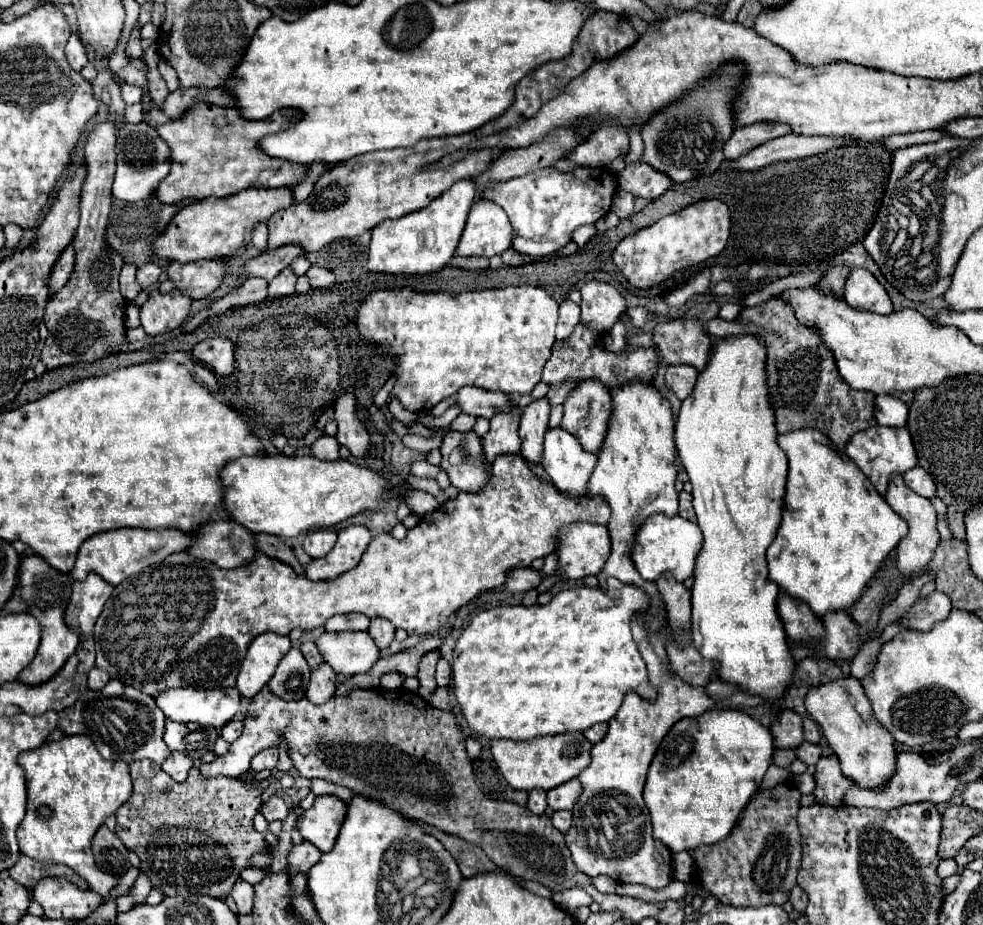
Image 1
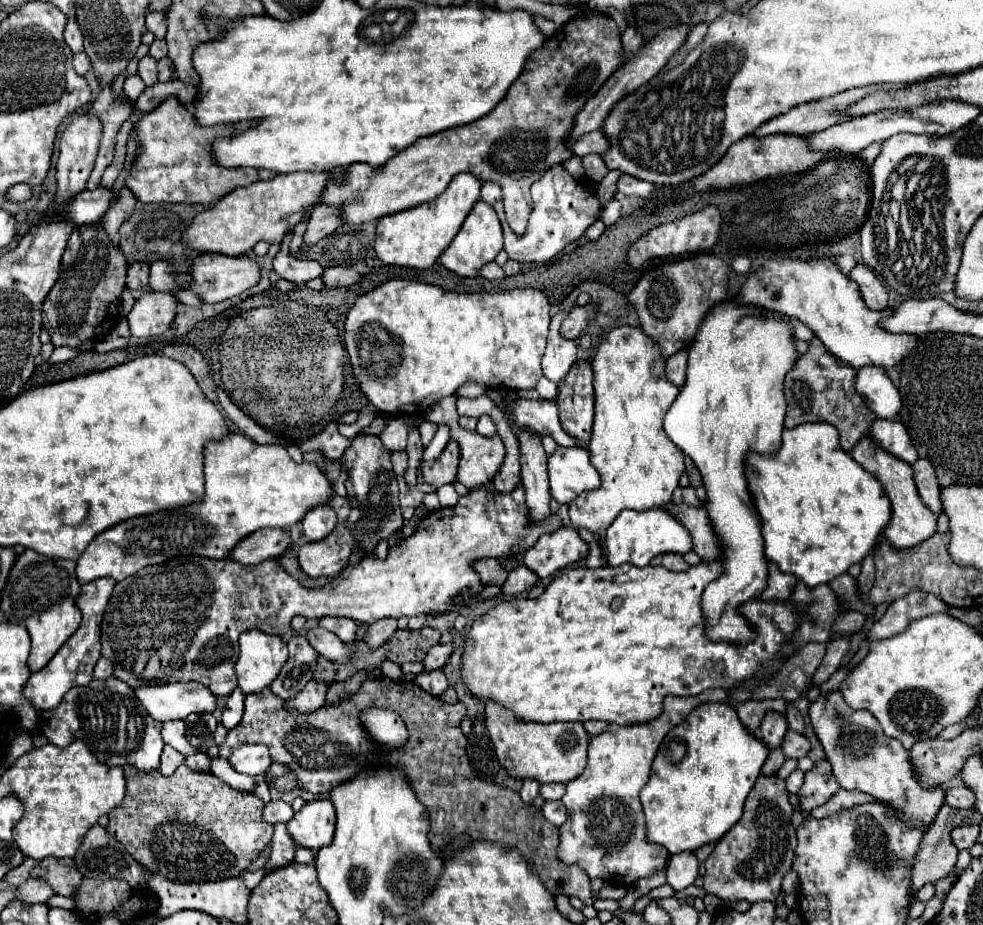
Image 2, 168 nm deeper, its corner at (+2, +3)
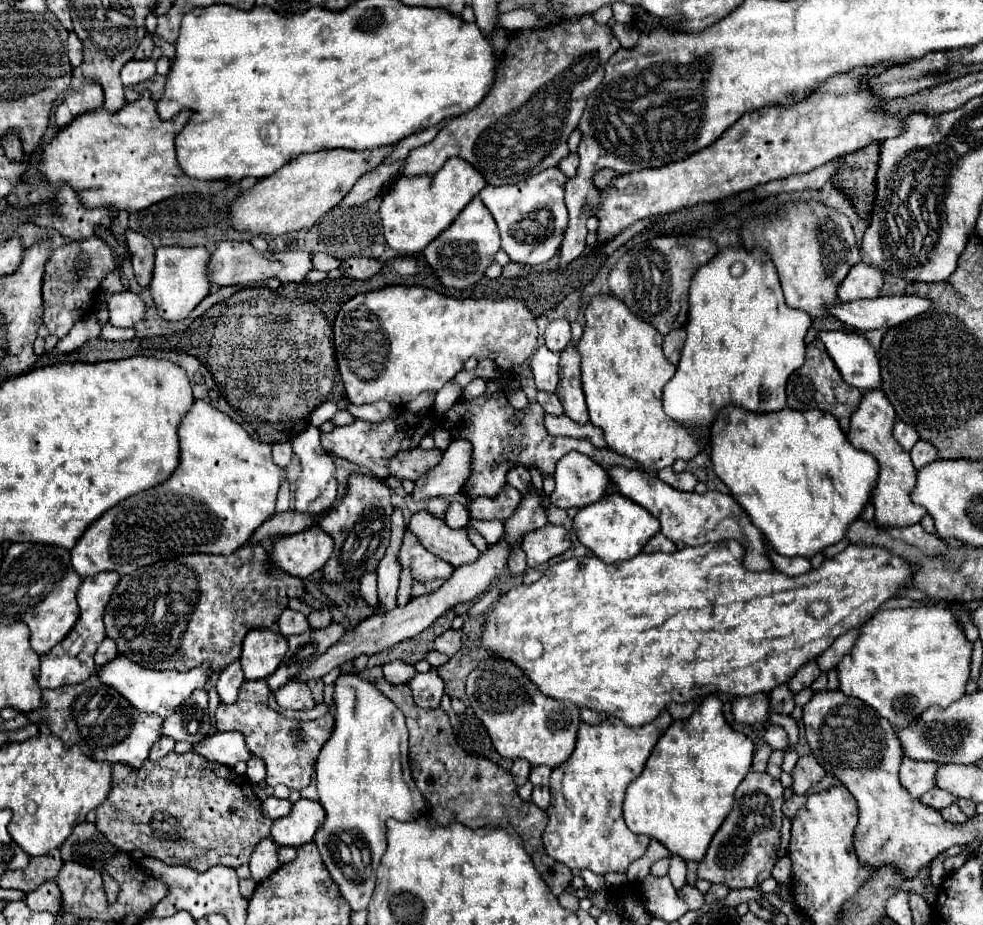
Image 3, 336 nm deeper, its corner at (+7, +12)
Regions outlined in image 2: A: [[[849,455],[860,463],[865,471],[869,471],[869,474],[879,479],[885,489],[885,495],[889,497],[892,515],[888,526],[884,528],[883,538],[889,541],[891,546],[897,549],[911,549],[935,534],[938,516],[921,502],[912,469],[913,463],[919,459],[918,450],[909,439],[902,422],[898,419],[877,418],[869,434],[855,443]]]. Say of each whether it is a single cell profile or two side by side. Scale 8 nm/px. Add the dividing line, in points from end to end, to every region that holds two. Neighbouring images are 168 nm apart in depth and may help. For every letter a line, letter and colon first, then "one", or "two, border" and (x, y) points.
A: two, border (870, 433), (871, 437), (885, 450), (911, 465)

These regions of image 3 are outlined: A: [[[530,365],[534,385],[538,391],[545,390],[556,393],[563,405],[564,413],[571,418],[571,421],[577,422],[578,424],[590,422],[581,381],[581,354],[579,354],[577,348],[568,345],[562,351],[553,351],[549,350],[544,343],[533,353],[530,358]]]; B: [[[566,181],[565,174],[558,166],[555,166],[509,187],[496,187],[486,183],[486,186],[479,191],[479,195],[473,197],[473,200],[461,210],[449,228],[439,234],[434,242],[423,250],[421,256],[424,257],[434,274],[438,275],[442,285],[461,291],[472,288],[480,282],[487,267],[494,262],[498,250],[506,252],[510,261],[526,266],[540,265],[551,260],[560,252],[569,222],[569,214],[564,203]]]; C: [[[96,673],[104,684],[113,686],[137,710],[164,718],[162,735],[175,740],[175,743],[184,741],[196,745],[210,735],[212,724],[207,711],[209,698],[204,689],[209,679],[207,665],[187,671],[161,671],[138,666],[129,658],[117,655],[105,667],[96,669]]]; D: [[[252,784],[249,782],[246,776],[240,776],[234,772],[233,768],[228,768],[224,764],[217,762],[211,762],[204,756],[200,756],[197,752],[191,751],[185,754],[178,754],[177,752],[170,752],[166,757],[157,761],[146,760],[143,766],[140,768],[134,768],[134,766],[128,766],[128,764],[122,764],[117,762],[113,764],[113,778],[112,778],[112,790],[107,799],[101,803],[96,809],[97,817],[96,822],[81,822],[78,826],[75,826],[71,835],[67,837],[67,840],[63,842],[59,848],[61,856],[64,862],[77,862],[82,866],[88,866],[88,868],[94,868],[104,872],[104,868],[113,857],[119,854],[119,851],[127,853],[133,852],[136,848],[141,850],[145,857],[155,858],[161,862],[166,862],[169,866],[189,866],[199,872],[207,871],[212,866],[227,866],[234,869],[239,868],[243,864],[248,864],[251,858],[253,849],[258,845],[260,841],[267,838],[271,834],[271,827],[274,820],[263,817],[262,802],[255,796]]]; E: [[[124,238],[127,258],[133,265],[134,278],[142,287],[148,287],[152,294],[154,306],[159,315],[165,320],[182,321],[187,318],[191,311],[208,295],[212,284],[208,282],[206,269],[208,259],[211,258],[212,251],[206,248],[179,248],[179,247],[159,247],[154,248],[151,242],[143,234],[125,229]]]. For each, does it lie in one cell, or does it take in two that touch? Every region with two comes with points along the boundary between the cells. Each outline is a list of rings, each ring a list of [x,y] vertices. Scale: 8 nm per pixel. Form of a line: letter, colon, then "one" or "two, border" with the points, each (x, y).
A: two, border (560, 351), (558, 372), (556, 392)
B: two, border (478, 196), (494, 219), (495, 228), (499, 234), (500, 249)
C: two, border (203, 689), (197, 688), (164, 719)
D: two, border (94, 823), (106, 837), (118, 851)
E: two, border (156, 249), (152, 268), (148, 286)

